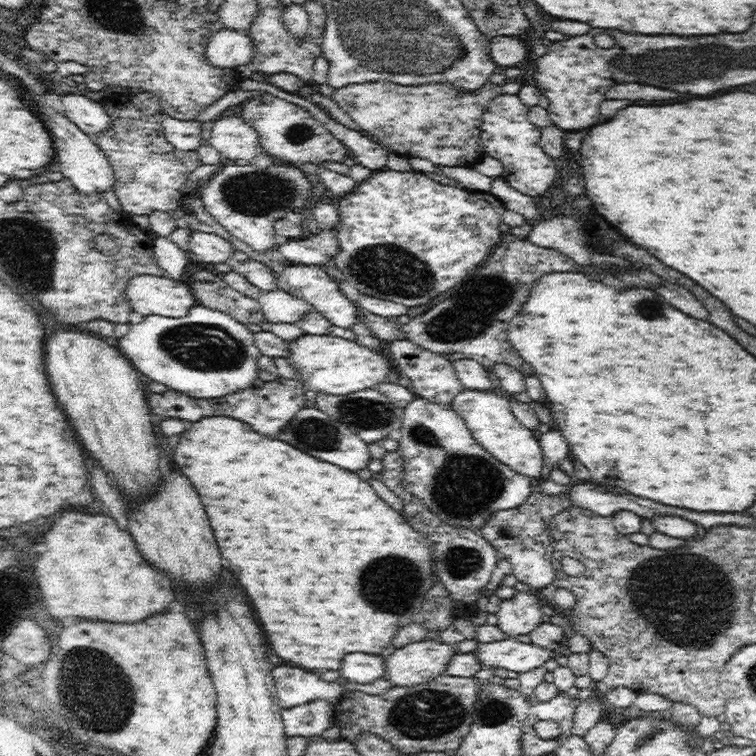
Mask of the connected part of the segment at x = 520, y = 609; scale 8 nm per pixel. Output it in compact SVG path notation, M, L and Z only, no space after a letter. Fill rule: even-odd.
M517 591L512 598L504 599L496 613L497 625L510 638L530 634L542 622L542 596L529 591Z

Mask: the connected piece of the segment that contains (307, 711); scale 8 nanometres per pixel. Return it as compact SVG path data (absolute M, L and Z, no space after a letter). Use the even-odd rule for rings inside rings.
M312 700L306 704L281 709L285 735L304 738L321 735L334 724L335 705L326 700Z

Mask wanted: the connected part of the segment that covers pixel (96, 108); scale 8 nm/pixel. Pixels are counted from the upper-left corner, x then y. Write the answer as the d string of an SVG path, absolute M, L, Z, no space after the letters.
M68 94L62 98L66 116L82 132L95 138L100 132L108 130L112 124L110 115L106 112L103 103L92 101L85 96Z

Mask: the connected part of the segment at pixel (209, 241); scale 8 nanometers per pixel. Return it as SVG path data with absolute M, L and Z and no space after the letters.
M208 228L195 231L190 239L190 257L210 264L231 262L234 246Z

